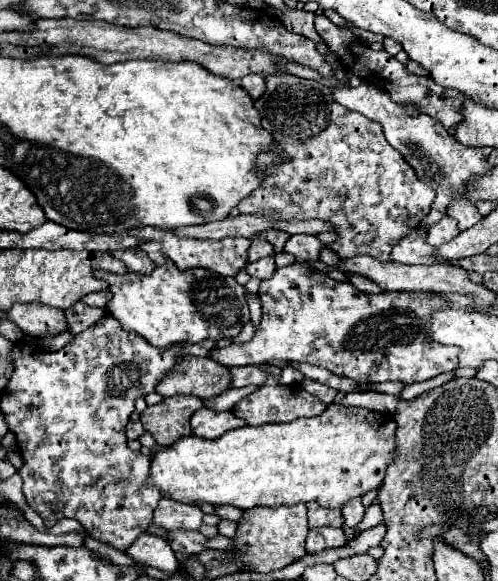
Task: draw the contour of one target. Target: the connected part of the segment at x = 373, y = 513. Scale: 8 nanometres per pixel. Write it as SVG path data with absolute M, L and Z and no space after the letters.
M371 504L371 506L367 508L365 518L361 520L361 524L359 524L355 530L347 530L347 528L345 528L345 534L347 534L347 538L353 538L353 534L355 534L355 532L363 532L363 530L375 528L375 526L379 526L379 524L383 524L381 506L379 506L379 504Z

